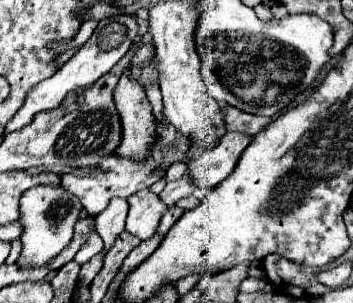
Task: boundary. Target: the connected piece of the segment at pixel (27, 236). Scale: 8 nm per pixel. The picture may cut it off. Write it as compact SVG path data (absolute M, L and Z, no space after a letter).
M36 185L30 187L22 197L20 197L20 225L22 225L22 251L16 261L20 269L34 269L36 263L42 267L44 263L52 261L60 251L72 241L74 235L74 225L80 219L82 203L74 199L74 195L68 195L62 185Z

